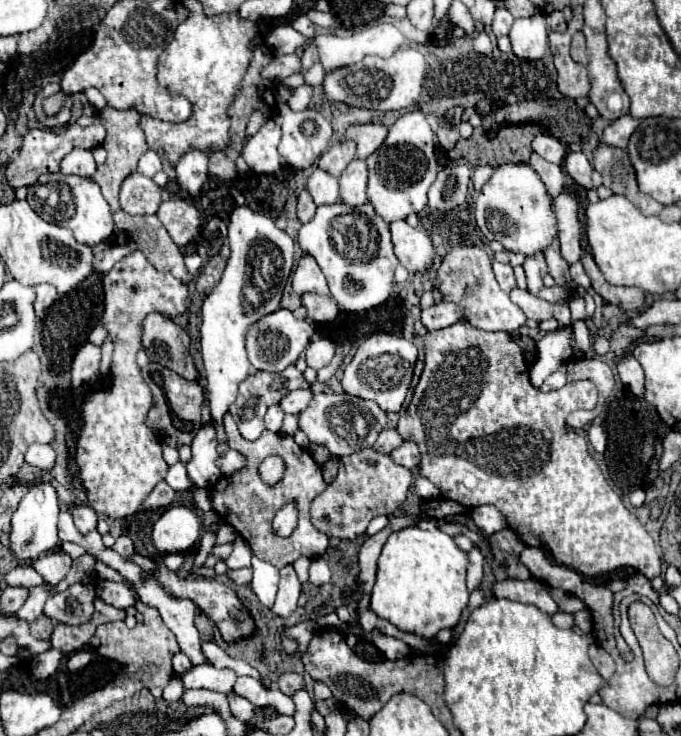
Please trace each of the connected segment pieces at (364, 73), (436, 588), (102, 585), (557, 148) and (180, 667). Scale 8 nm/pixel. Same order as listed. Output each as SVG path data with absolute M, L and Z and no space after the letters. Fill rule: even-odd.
M400 48L390 58L366 56L362 62L354 66L344 66L342 70L334 70L324 76L324 92L328 100L344 102L358 108L372 110L402 110L414 106L422 94L426 80L428 64L424 56L416 48Z
M410 526L398 530L388 538L380 554L370 610L380 618L390 620L402 632L434 638L440 630L454 628L460 612L468 604L470 592L466 588L466 568L466 552L440 528L422 530Z
M102 580L102 582L98 582L98 586L96 586L96 594L106 602L106 604L110 604L110 606L116 606L116 608L130 608L130 606L134 606L134 602L136 602L136 592L130 588L130 586L126 586L126 584L122 584L122 582L112 582L112 580Z
M550 134L536 136L532 140L532 150L536 154L540 154L544 160L554 162L554 164L562 164L562 160L564 160L564 156L568 152L568 148L562 142L558 142L554 136L550 136Z
M178 652L178 654L172 658L172 664L174 664L174 670L180 672L180 674L184 674L184 672L188 672L188 670L192 668L192 662L190 662L190 658L188 658L184 652Z

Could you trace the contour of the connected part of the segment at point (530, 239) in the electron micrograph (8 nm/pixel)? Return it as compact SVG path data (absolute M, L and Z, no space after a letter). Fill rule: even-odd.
M508 162L494 168L490 180L482 186L480 194L474 202L476 224L488 240L498 240L508 252L520 252L524 256L532 256L536 252L544 252L558 234L558 218L554 198L550 196L548 188L538 188L538 174L528 162Z

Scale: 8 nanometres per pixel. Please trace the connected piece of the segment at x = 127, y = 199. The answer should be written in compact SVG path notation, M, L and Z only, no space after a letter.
M134 172L122 184L120 204L128 214L156 214L162 204L162 188L152 178Z

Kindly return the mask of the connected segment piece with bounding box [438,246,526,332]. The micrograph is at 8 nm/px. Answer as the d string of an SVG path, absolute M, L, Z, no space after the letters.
M478 246L452 248L444 256L442 266L438 270L438 288L444 292L444 300L462 302L466 310L466 318L462 320L470 322L476 328L490 330L490 332L498 332L498 330L514 332L526 324L526 316L520 310L520 306L510 302L508 294L500 290L492 272L492 260L484 252L484 248Z

